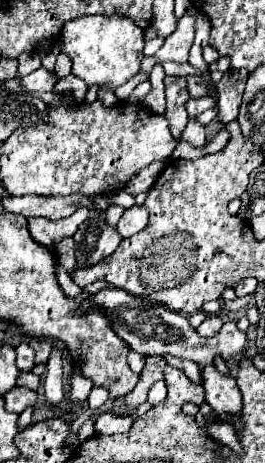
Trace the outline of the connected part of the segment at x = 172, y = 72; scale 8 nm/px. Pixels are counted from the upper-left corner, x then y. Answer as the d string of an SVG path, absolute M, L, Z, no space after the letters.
M158 61L164 68L165 74L169 76L184 77L193 75L193 66L187 63L177 63L172 61Z

